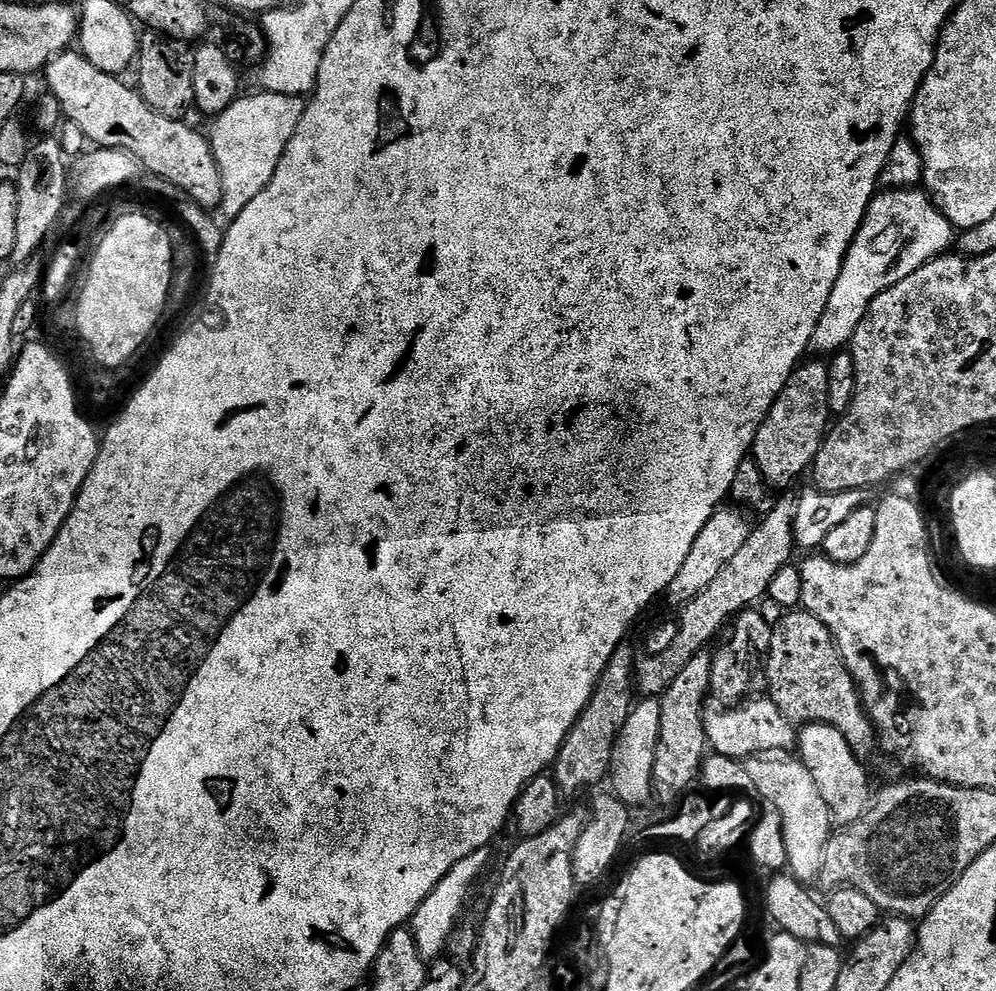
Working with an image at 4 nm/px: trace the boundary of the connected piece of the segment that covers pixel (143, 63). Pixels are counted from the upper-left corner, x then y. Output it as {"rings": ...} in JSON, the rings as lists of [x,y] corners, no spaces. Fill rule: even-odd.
{"rings":[[[151,30],[145,31],[140,37],[140,55],[136,58],[135,72],[137,80],[135,83],[138,85],[140,96],[155,112],[171,120],[178,120],[187,117],[188,111],[190,113],[193,111],[196,99],[194,98],[194,52],[191,47],[172,39],[171,36],[161,36],[159,32]]]}

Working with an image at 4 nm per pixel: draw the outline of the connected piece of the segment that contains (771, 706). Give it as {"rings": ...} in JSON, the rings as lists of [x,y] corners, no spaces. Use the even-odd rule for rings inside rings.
{"rings":[[[749,698],[735,706],[728,706],[725,712],[704,713],[705,734],[711,751],[717,757],[728,756],[732,760],[743,761],[750,756],[761,754],[784,754],[795,749],[798,744],[798,728],[778,710],[771,698],[756,700]]]}

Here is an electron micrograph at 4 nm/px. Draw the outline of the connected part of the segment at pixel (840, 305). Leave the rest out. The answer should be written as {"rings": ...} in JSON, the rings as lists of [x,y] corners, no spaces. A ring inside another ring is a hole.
{"rings":[[[919,187],[910,188],[894,188],[891,190],[881,191],[879,194],[873,196],[868,212],[864,215],[864,225],[858,230],[858,234],[854,238],[854,242],[848,248],[846,258],[842,262],[842,270],[838,274],[838,282],[834,282],[834,290],[830,290],[830,302],[826,302],[826,310],[822,310],[822,318],[818,318],[818,326],[814,330],[814,338],[812,339],[810,348],[814,353],[828,352],[827,354],[835,354],[841,350],[847,349],[852,343],[854,338],[854,330],[858,330],[858,322],[862,322],[862,318],[866,318],[866,310],[870,310],[870,302],[874,302],[874,298],[878,298],[878,294],[882,294],[886,290],[890,290],[890,286],[894,286],[898,282],[902,282],[902,278],[910,278],[910,274],[914,274],[914,270],[918,270],[929,260],[936,259],[937,256],[945,255],[949,251],[948,248],[953,247],[954,229],[952,223],[949,222],[944,215],[940,212],[940,207],[936,201],[928,195],[927,191],[921,190]]]}

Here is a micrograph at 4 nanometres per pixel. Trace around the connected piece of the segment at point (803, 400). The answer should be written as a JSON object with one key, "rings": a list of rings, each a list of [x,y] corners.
{"rings":[[[824,362],[808,363],[801,363],[786,382],[752,444],[751,459],[755,460],[758,470],[762,470],[762,478],[772,490],[791,489],[788,487],[811,469],[824,437],[830,431],[828,366]]]}

